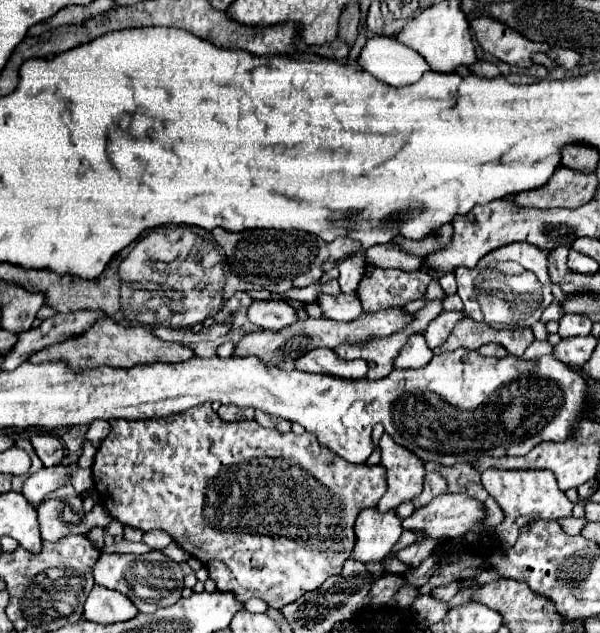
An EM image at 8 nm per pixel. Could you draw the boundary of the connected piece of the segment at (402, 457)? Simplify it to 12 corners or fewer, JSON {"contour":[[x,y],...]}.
{"contour":[[387,433],[381,467],[387,493],[377,509],[389,511],[423,491],[421,459]]}

